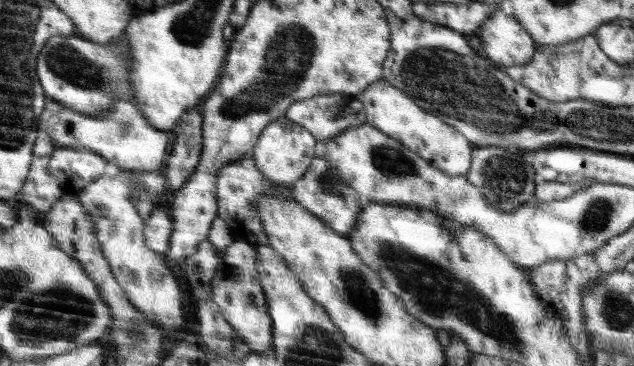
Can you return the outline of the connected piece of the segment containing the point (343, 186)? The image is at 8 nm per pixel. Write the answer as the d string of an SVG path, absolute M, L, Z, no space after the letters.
M316 156L311 161L311 168L307 171L305 177L299 180L294 190L291 191L291 195L295 197L299 205L307 207L311 213L318 215L323 223L333 230L349 235L357 228L359 214L362 213L363 206L367 203L362 202L359 193L342 179L337 167L325 157Z

